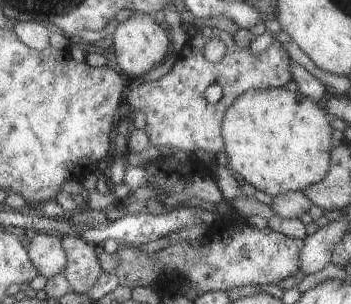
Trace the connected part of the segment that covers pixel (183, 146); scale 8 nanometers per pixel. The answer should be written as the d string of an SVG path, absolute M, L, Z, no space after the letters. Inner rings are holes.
M208 27L200 28L198 33L194 34L194 36L190 36L184 43L182 49L176 55L174 66L172 66L172 68L170 68L170 70L166 72L164 76L161 76L160 78L158 78L158 80L154 80L154 82L146 82L146 84L143 83L139 84L137 87L132 87L132 90L130 90L128 94L127 93L125 94L122 104L125 105L126 111L122 112L120 115L130 121L132 120L136 112L140 111L144 114L146 120L146 125L144 126L144 132L148 136L150 147L156 147L168 153L177 154L182 158L185 155L190 154L201 155L207 158L212 157L214 154L218 154L220 152L223 152L224 150L224 148L222 148L222 146L224 146L224 142L222 141L222 130L220 129L220 122L222 122L222 118L226 112L226 108L228 108L228 106L230 106L230 104L232 104L232 102L234 102L234 100L236 100L236 98L238 98L240 94L244 94L246 90L268 90L270 88L280 88L285 83L292 80L292 74L290 74L290 70L288 70L288 68L290 68L290 64L294 64L295 62L293 62L292 59L289 57L289 55L286 53L284 45L285 42L283 42L282 40L279 40L278 42L277 40L273 39L267 48L265 48L262 52L260 52L257 56L255 56L252 54L250 50L248 50L250 42L245 47L238 47L233 39L233 34L224 32L222 30L218 30L218 28L208 28ZM210 36L220 36L220 38L222 38L222 42L226 44L226 52L224 52L222 60L218 60L216 64L210 64L210 62L208 62L208 60L206 60L206 58L202 56L202 46L204 46L204 42L206 42L207 38ZM211 84L218 84L218 86L220 86L220 88L222 89L222 98L220 98L220 100L218 100L216 104L207 104L202 97L202 93L204 92L204 90L206 90L206 88L208 88L208 86L210 86Z

